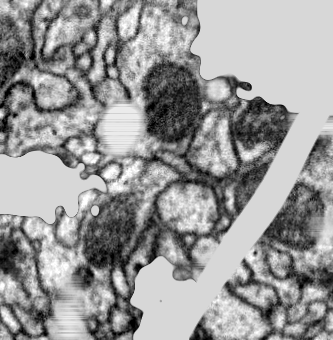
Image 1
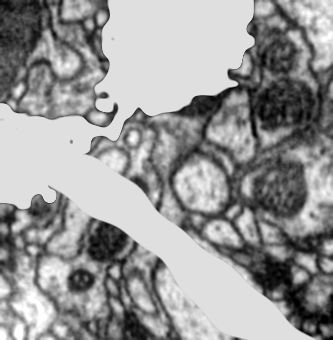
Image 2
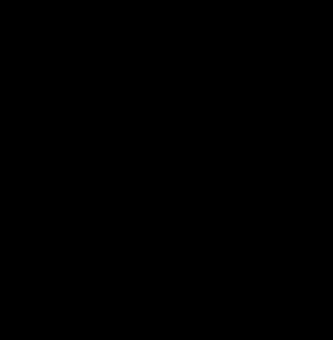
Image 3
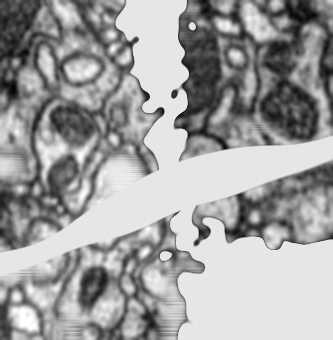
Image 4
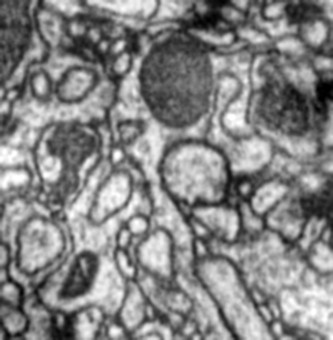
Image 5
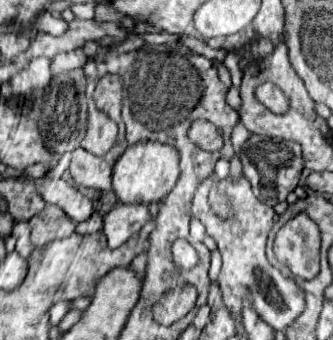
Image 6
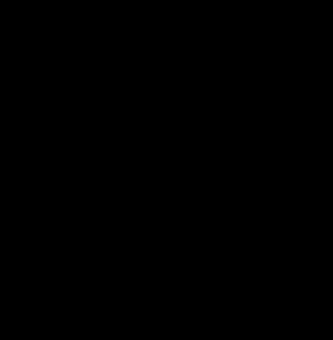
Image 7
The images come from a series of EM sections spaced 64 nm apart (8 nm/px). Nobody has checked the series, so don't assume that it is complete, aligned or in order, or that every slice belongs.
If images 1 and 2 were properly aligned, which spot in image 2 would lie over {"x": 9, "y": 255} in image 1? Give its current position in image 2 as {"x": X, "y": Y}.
{"x": 7, "y": 260}

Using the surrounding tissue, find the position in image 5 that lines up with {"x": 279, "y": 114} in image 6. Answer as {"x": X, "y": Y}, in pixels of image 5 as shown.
{"x": 62, "y": 100}

